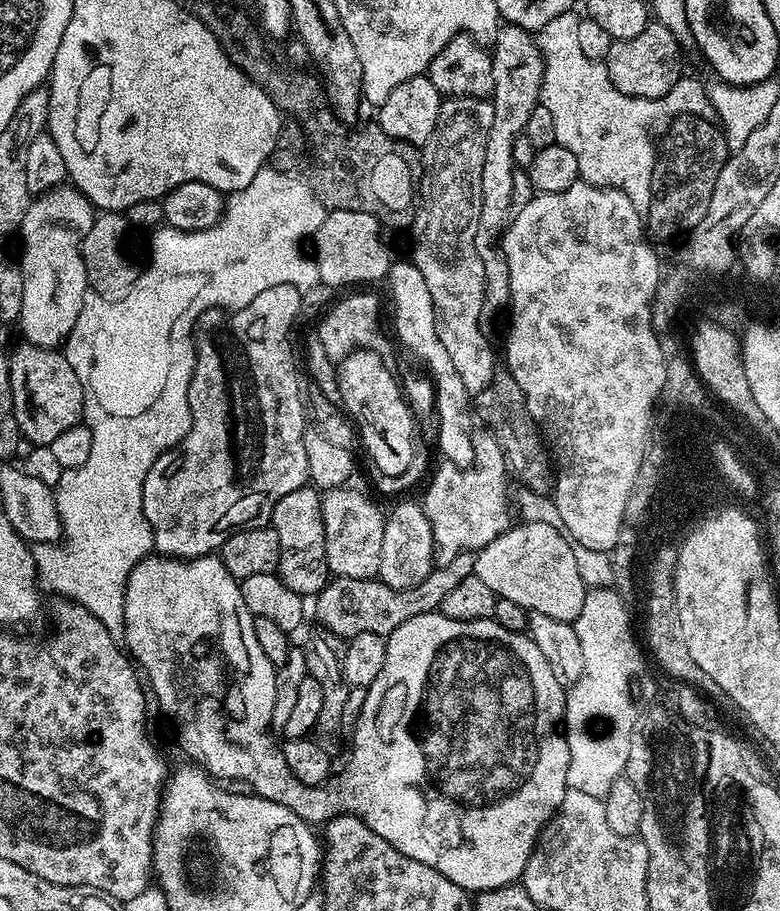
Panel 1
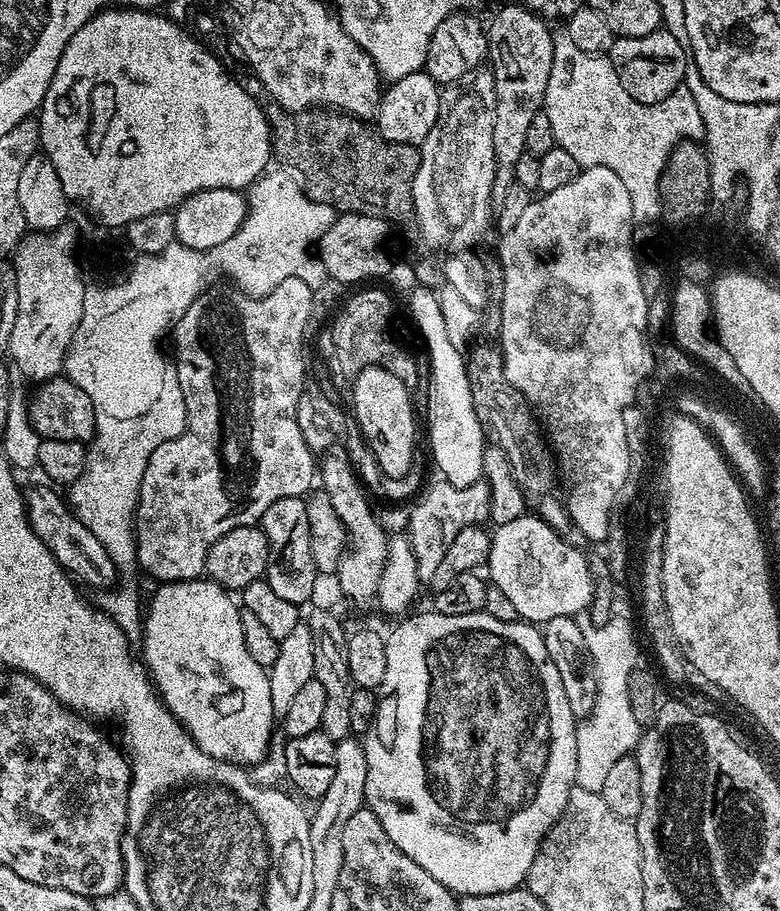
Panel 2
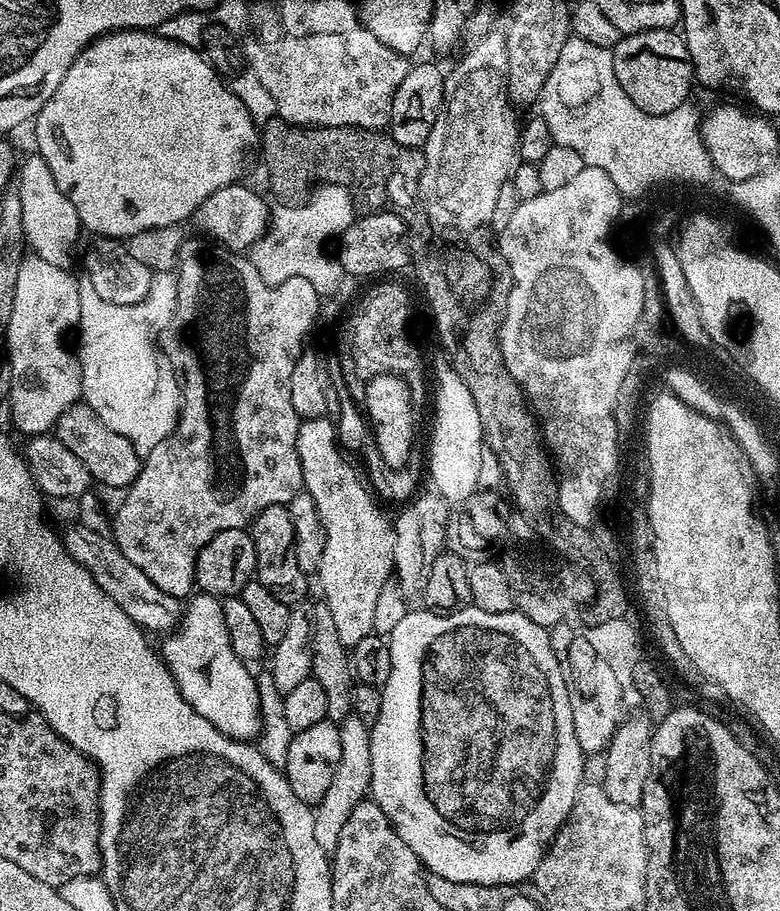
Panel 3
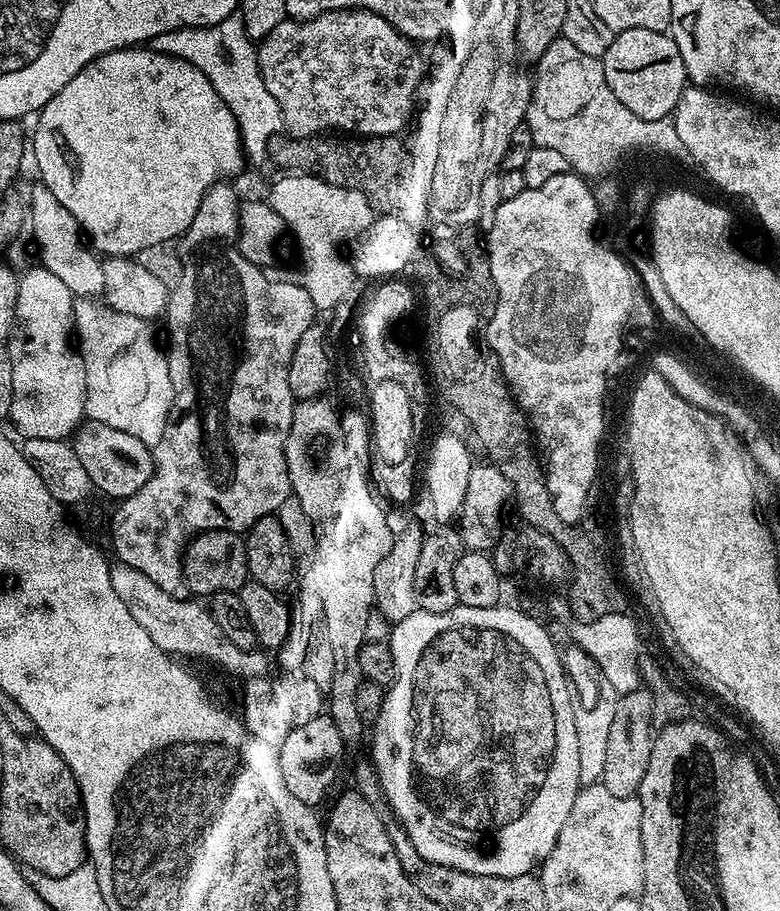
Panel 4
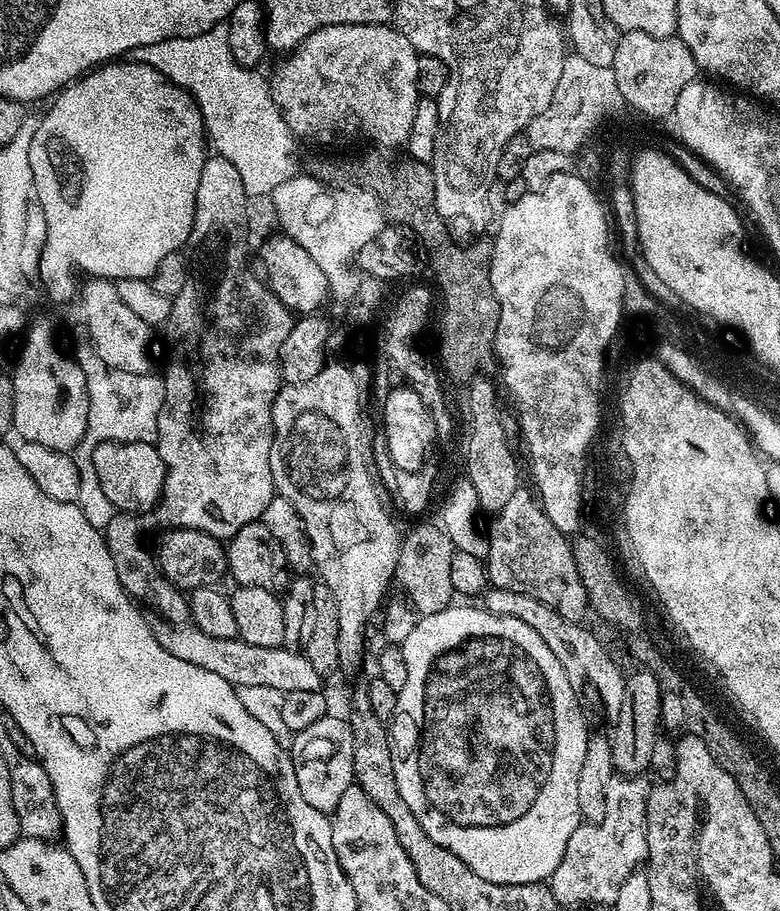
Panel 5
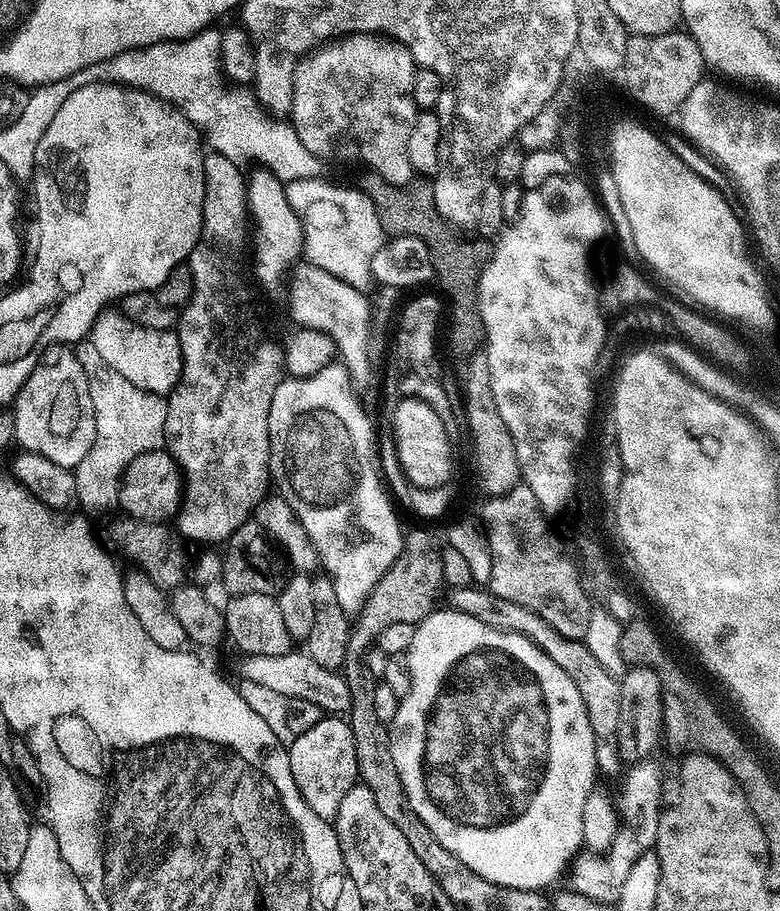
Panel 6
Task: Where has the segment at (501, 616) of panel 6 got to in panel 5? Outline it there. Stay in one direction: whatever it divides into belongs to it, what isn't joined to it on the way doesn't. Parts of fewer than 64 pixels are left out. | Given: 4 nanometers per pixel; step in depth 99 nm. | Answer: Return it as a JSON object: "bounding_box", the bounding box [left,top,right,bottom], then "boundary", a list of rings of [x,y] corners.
{"bounding_box":[482,587,626,722],"boundary":[[[489,587],[482,596],[482,607],[495,616],[506,618],[518,618],[518,622],[526,622],[530,630],[535,630],[538,638],[550,646],[554,658],[562,662],[566,674],[573,681],[585,680],[596,691],[608,720],[614,722],[622,710],[622,697],[626,695],[626,672],[612,661],[610,653],[604,649],[599,638],[595,636],[585,625],[580,622],[562,618],[556,610],[550,610],[546,602],[538,602],[538,598],[530,598],[530,594],[518,594],[515,590],[502,590],[501,588]]]}

